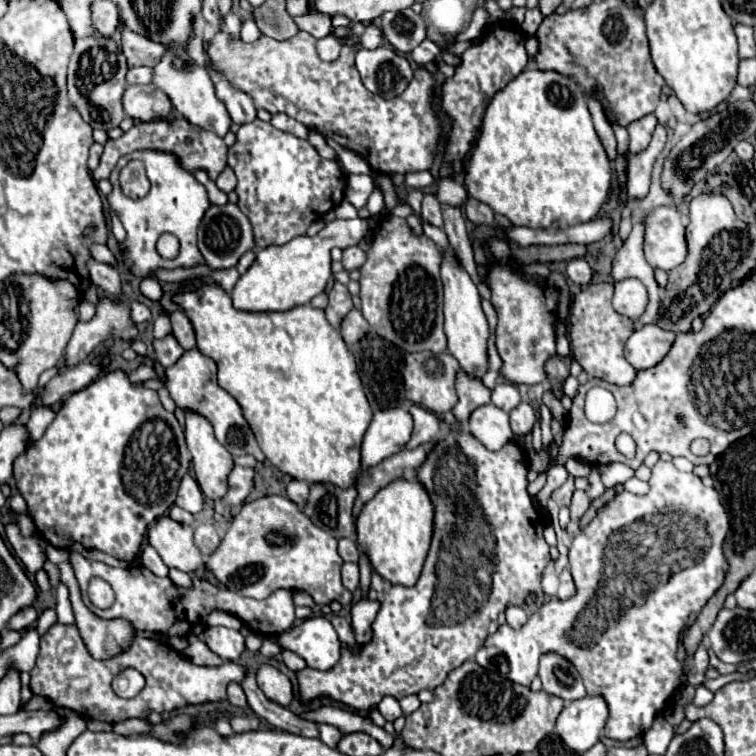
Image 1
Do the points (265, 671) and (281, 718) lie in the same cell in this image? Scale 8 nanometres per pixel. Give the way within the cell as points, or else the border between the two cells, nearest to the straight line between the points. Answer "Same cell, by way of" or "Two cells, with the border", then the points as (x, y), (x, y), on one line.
Two cells, with the border (257, 672), (257, 685), (260, 687), (260, 690), (272, 702), (287, 707)

